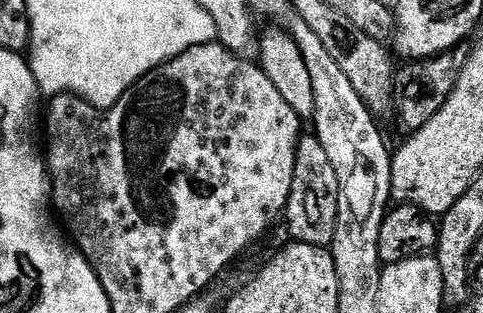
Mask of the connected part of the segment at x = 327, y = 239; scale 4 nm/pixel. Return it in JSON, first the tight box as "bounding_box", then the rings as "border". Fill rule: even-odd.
{"bounding_box":[284,134,339,247],"border":[[[304,134],[299,137],[296,168],[292,182],[291,198],[284,213],[285,219],[291,227],[289,237],[296,242],[323,247],[331,247],[336,233],[336,220],[338,218],[339,180],[334,170],[330,157],[324,150],[324,146],[314,134]]]}

